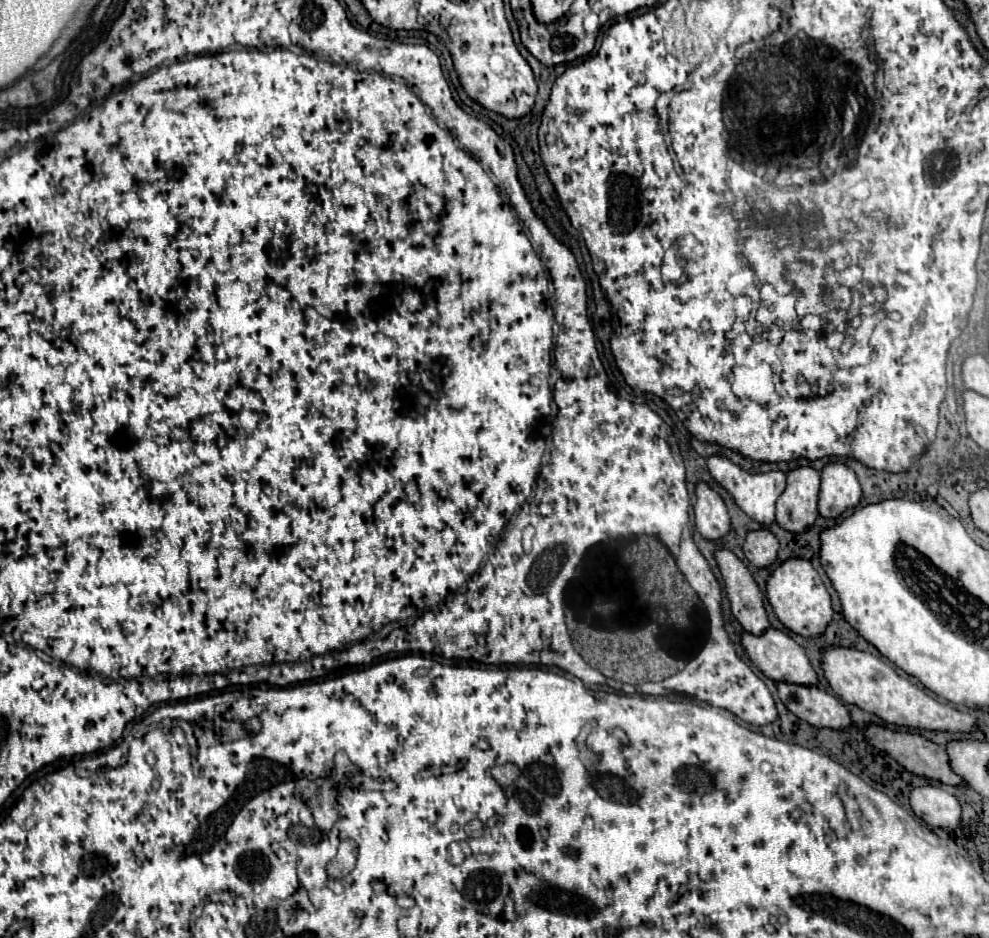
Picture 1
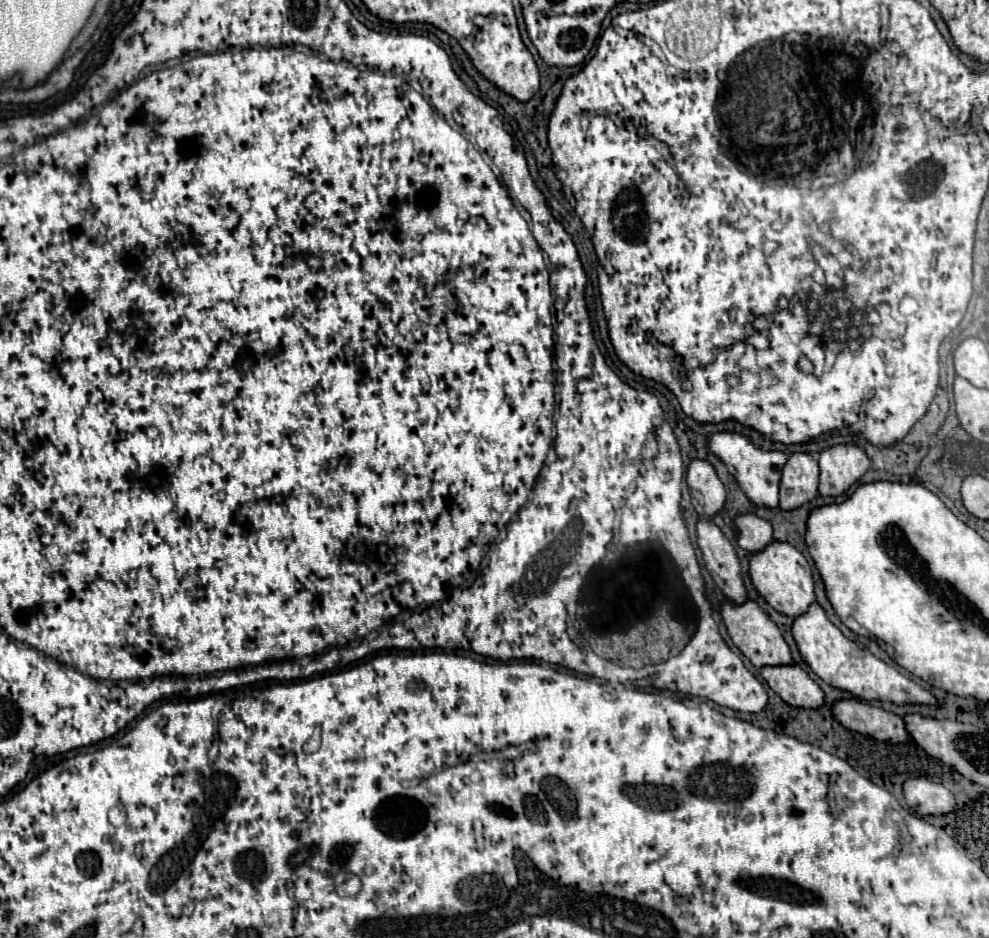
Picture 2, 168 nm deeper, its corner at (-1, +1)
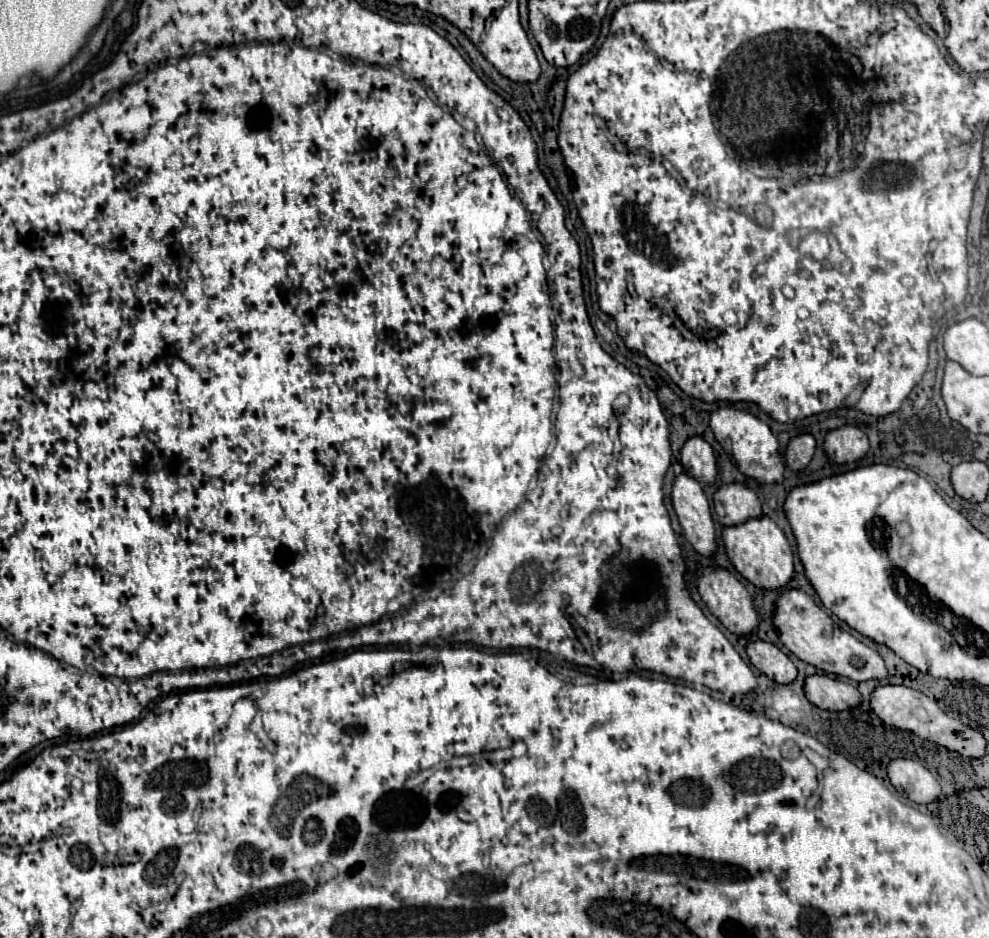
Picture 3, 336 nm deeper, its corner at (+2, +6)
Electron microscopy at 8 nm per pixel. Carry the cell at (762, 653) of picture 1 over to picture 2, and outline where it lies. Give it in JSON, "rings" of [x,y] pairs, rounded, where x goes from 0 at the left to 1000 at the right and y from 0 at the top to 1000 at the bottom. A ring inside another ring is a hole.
{"rings":[[[754,641],[752,645],[740,645],[732,643],[730,645],[730,660],[732,666],[740,679],[740,686],[760,705],[762,711],[785,711],[785,709],[803,709],[801,696],[797,686],[793,683],[787,666],[770,651],[770,647],[764,641]]]}

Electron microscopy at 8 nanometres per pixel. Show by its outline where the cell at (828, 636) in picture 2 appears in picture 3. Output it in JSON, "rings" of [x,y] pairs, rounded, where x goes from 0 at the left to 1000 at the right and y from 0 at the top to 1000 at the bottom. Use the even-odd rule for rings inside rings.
{"rings":[[[800,627],[784,640],[782,667],[794,691],[798,691],[808,704],[822,708],[824,712],[832,714],[834,719],[862,723],[867,727],[889,725],[889,723],[897,721],[893,701],[883,691],[879,691],[873,684],[869,684],[867,680],[862,680],[862,676],[846,670],[844,663],[838,659],[838,655],[832,652],[822,642],[822,638],[810,629]]]}

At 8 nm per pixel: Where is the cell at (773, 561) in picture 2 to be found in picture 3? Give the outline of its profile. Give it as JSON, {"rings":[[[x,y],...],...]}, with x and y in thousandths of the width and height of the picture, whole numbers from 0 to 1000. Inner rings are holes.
{"rings":[[[767,550],[759,552],[759,557],[751,557],[751,561],[733,561],[729,569],[733,578],[733,588],[745,610],[761,620],[767,627],[790,627],[802,616],[802,588],[792,569],[792,565],[778,552]]]}

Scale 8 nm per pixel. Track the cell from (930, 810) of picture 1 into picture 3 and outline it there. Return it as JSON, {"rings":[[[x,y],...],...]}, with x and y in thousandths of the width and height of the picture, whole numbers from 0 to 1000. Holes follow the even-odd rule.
{"rings":[[[905,808],[897,814],[897,827],[905,842],[917,846],[927,857],[939,857],[951,846],[947,829],[929,812],[919,808]]]}

